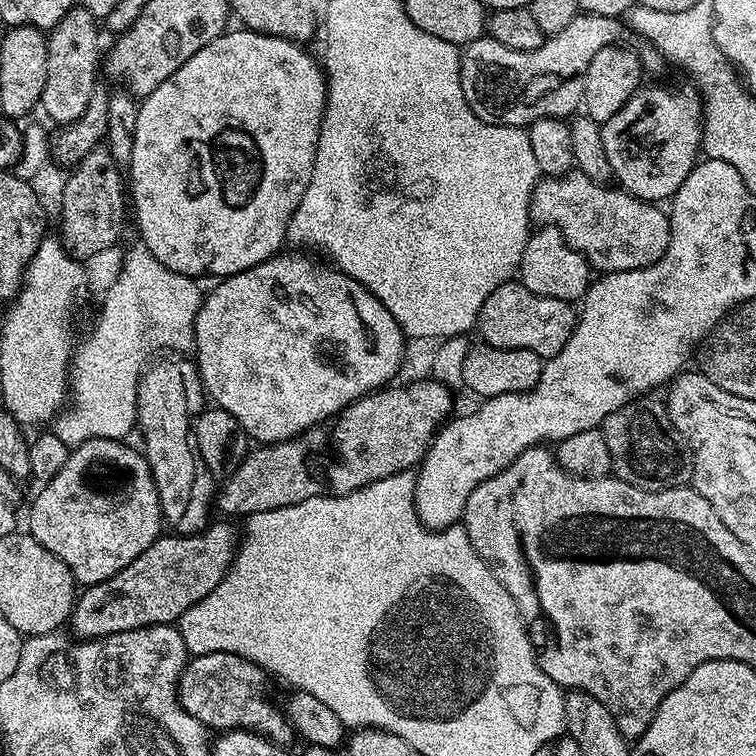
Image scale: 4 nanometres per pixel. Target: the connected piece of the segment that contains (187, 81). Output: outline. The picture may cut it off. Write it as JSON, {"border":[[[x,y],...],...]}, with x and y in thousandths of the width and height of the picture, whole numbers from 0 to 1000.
{"border":[[[316,40],[317,42],[307,41],[298,41],[295,48],[283,50],[283,56],[278,56],[278,61],[267,61],[267,66],[262,66],[262,71],[257,71],[257,77],[246,77],[246,82],[241,82],[241,87],[235,87],[235,93],[230,93],[230,98],[225,98],[225,103],[220,103],[220,108],[214,108],[214,114],[209,114],[209,119],[204,119],[197,127],[189,128],[184,134],[183,172],[177,172],[177,198],[175,200],[175,216],[172,218],[172,226],[175,226],[175,238],[172,233],[172,270],[173,274],[175,270],[180,274],[180,296],[185,300],[184,316],[196,327],[198,336],[204,336],[204,341],[209,341],[209,347],[214,347],[214,352],[220,352],[242,365],[253,365],[255,368],[266,368],[265,365],[286,365],[284,368],[308,365],[316,360],[331,357],[347,347],[352,347],[372,332],[370,321],[373,324],[377,321],[384,288],[389,283],[389,278],[394,278],[394,272],[399,267],[399,257],[405,257],[405,246],[410,246],[410,235],[415,225],[415,204],[421,193],[421,177],[426,167],[426,156],[429,155],[429,138],[434,134],[431,97],[425,81],[419,75],[417,79],[402,65],[406,62],[398,61],[390,53],[381,53],[377,48],[353,48],[345,42],[331,42],[327,40]]]}

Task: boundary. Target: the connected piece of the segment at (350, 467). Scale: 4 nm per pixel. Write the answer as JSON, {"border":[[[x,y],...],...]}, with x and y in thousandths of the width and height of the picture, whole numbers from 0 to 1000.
{"border":[[[567,500],[534,511],[513,511],[478,524],[447,548],[438,562],[438,574],[430,565],[409,566],[389,581],[373,586],[343,589],[332,594],[320,612],[290,642],[283,656],[283,667],[302,683],[327,685],[335,677],[368,675],[389,669],[405,659],[417,656],[456,656],[489,638],[516,632],[516,627],[541,623],[561,607],[567,587],[571,586],[579,567],[599,549],[599,515],[581,504]]]}

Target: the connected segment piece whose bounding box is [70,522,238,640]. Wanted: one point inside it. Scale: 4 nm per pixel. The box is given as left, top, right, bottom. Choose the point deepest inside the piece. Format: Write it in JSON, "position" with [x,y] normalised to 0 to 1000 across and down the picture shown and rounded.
{"position":[231,755]}

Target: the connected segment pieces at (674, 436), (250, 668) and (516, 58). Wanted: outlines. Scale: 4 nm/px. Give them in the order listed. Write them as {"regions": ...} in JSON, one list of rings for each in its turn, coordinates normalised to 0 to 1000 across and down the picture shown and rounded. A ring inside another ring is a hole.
{"regions":[[[[862,528],[836,529],[799,556],[796,570],[807,594],[810,630],[856,651],[906,644],[915,632],[915,615],[901,574],[886,558],[882,538]]],[[[284,862],[283,865],[254,868],[250,872],[238,893],[233,917],[238,925],[241,939],[246,939],[246,944],[251,944],[251,950],[262,950],[262,955],[267,955],[270,962],[276,966],[284,966],[287,970],[327,966],[339,968],[344,974],[352,974],[372,987],[385,985],[385,979],[389,979],[388,966],[381,959],[381,950],[368,931],[354,922],[354,903],[357,903],[356,896],[336,876],[321,873],[319,868],[310,865]]],[[[775,16],[763,19],[738,45],[724,49],[712,66],[675,66],[675,61],[664,61],[664,56],[642,45],[612,60],[608,71],[611,124],[616,124],[622,146],[627,146],[638,161],[659,167],[697,171],[718,153],[755,155],[765,143],[765,116],[746,110],[766,107],[790,62],[824,54],[820,52],[825,42],[824,25]]]]}

